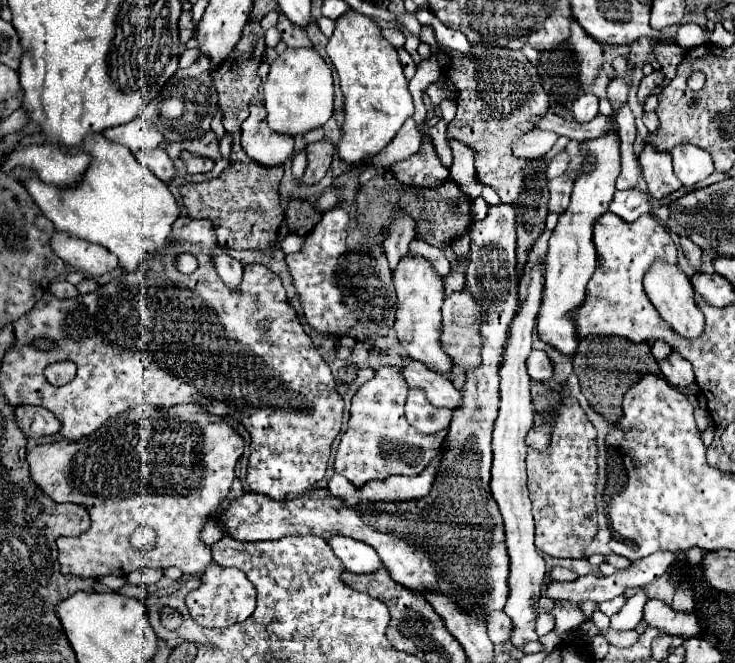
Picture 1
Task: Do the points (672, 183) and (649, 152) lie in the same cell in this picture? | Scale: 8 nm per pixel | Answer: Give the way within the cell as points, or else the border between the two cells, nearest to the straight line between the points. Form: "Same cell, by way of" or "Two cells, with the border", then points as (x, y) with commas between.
Same cell, by way of (663, 165)

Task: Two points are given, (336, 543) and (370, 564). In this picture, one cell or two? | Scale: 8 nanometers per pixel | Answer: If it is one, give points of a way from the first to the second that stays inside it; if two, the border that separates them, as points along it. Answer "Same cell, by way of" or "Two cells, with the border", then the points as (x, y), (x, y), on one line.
Same cell, by way of (349, 544)

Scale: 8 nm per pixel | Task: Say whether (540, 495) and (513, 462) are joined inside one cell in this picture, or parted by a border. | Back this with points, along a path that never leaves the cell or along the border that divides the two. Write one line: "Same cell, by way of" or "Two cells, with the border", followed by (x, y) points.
Two cells, with the border (529, 449), (526, 456), (526, 468), (528, 475), (527, 485), (534, 519), (534, 544), (538, 552), (544, 556)

